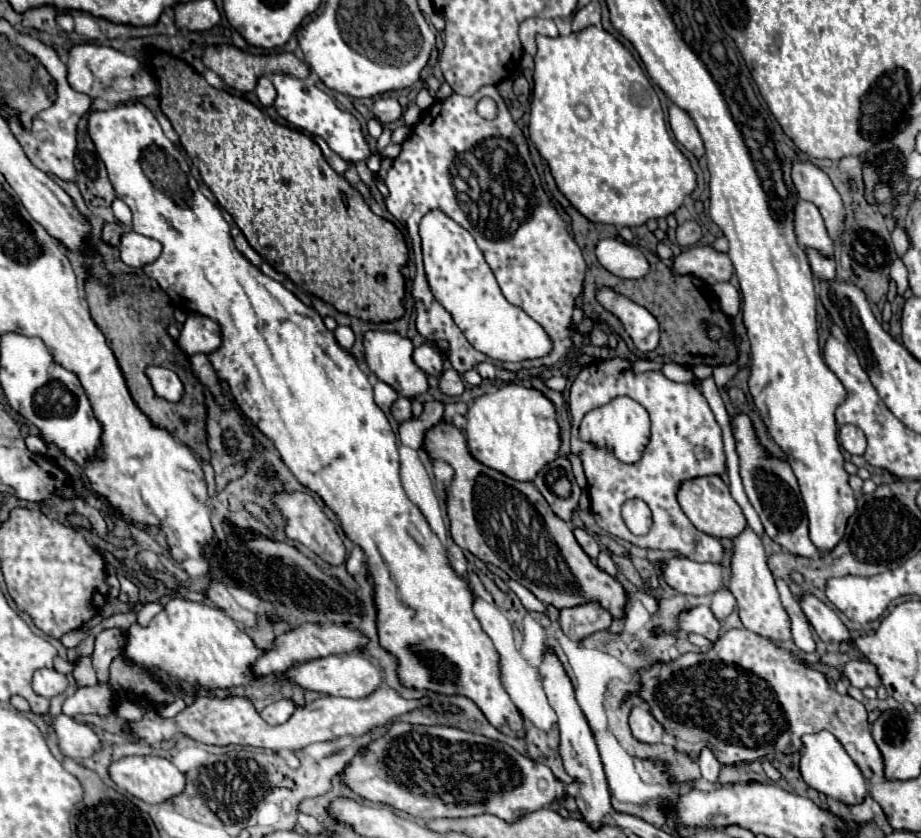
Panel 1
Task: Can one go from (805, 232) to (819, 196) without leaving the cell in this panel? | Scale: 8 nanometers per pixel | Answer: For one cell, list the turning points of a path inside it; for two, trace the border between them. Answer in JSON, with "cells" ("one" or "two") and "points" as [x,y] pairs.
{"cells":"two","points":[[799,199],[811,202],[818,208],[824,219],[826,230],[830,238],[834,240]]}

